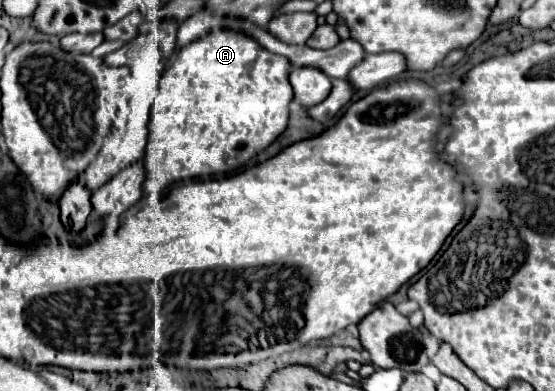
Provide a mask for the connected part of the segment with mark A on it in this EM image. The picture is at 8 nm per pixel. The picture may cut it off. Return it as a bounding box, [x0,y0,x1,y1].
[144,28,294,194]

